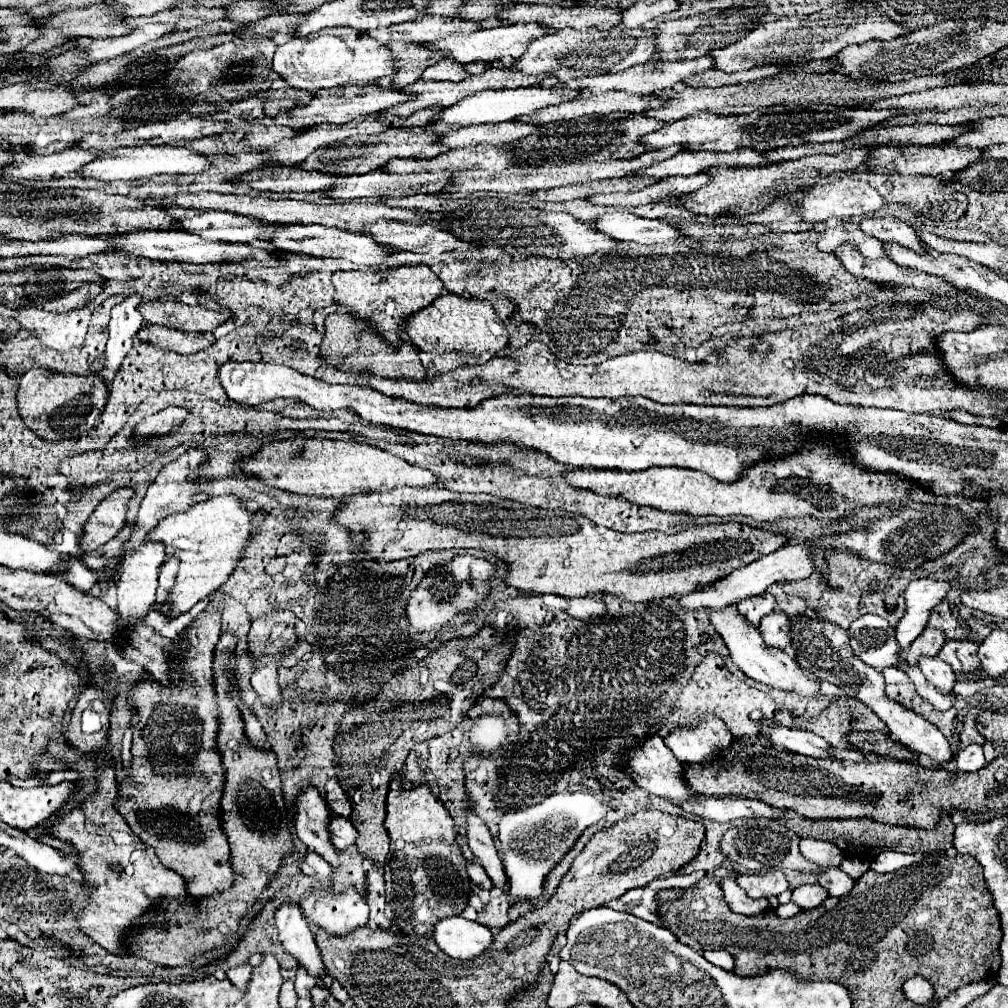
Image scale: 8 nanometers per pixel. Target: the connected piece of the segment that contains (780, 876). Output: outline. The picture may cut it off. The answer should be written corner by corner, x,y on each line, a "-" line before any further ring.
770,871
770,873
738,873
736,883
752,897
770,897
780,895
788,889
788,881
782,871

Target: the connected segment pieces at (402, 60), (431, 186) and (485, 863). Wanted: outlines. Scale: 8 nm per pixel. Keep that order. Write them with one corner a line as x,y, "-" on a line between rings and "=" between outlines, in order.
396,41
396,43
390,43
390,49
398,57
398,63
400,63
398,71
396,71
396,75
384,77
378,83
384,87
396,87
396,89
416,83
422,77
426,67
436,65
444,57
444,53
436,53
434,49
428,49
426,45
418,45
418,43
=
376,169
366,175
350,175
338,181
326,191
328,197
340,199
366,199
366,197
404,197
414,193
438,193
448,185
450,171
430,171
430,173
388,173
=
468,811
466,837
468,837
468,847
472,849
476,861
486,869
488,877
492,879
492,883
496,887
502,887
504,893
510,893
508,877
504,877
504,863
498,857
496,843
492,839
488,827
472,811

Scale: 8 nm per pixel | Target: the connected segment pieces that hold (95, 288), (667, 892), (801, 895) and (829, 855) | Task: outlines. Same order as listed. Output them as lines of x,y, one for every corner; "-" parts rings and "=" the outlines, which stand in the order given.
84,283
78,289
62,295
58,301
46,301
44,309
46,311
54,311
54,313
78,309
78,307
86,305
88,301
92,301
98,293
102,293
102,285
98,285
98,283
=
670,887
670,889
662,889
656,893
656,901
664,903
664,901
678,901
680,895
684,895
684,889
680,887
=
800,885
792,891
792,901
802,909
814,909
826,897
828,897
828,893
820,885
=
802,839
800,853
806,861
816,863
818,869
838,867
844,859
844,853
838,847
826,843
826,841
816,841
816,839

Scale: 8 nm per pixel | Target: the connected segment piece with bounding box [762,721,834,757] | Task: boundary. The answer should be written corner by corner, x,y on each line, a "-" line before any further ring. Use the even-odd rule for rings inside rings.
764,721
762,733
770,735
774,745
782,745
788,751
794,751
794,753
800,753
800,755
810,755
810,757
834,757
832,745
826,743
822,737
810,733
810,731
780,727
780,725
774,725
772,721
768,725

